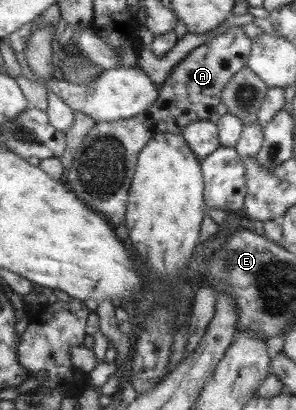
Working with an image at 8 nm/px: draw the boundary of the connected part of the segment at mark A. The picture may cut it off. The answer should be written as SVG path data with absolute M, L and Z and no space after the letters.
M242 25L222 34L216 31L214 35L208 35L202 45L193 49L173 68L161 86L161 96L145 112L130 119L103 121L94 126L76 151L72 165L65 171L68 187L90 209L110 217L108 221L112 225L124 225L129 207L129 189L142 149L156 134L182 134L183 129L193 121L212 120L216 124L221 117L216 111L220 101L223 101L223 89L236 73L247 67L252 45L254 41L244 33Z

